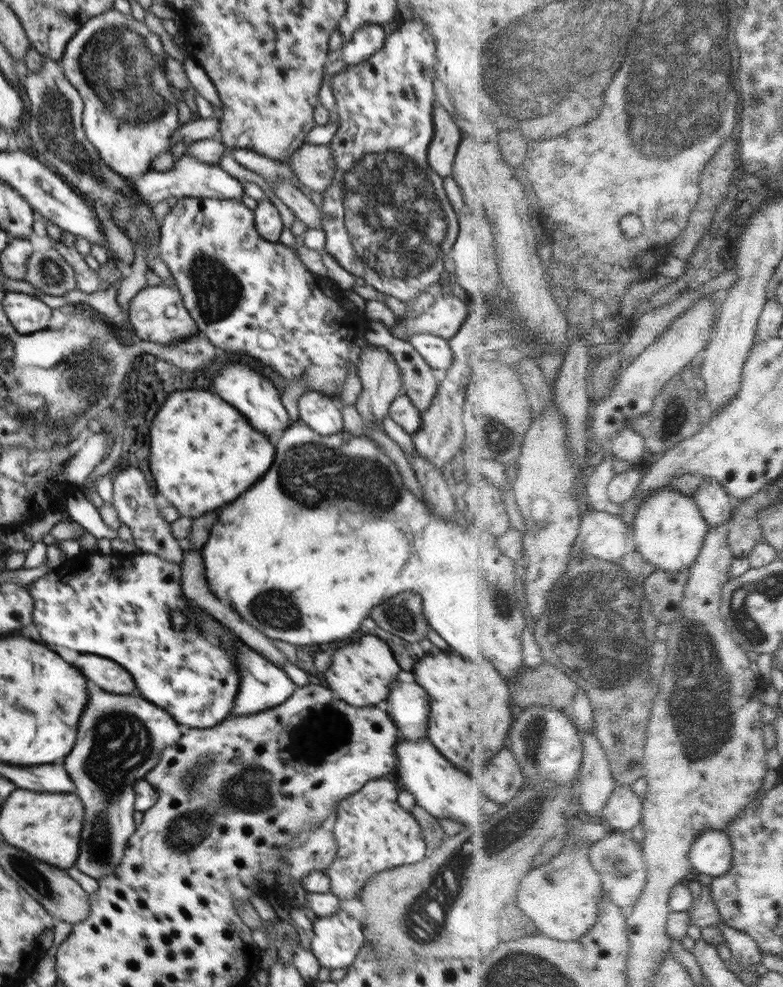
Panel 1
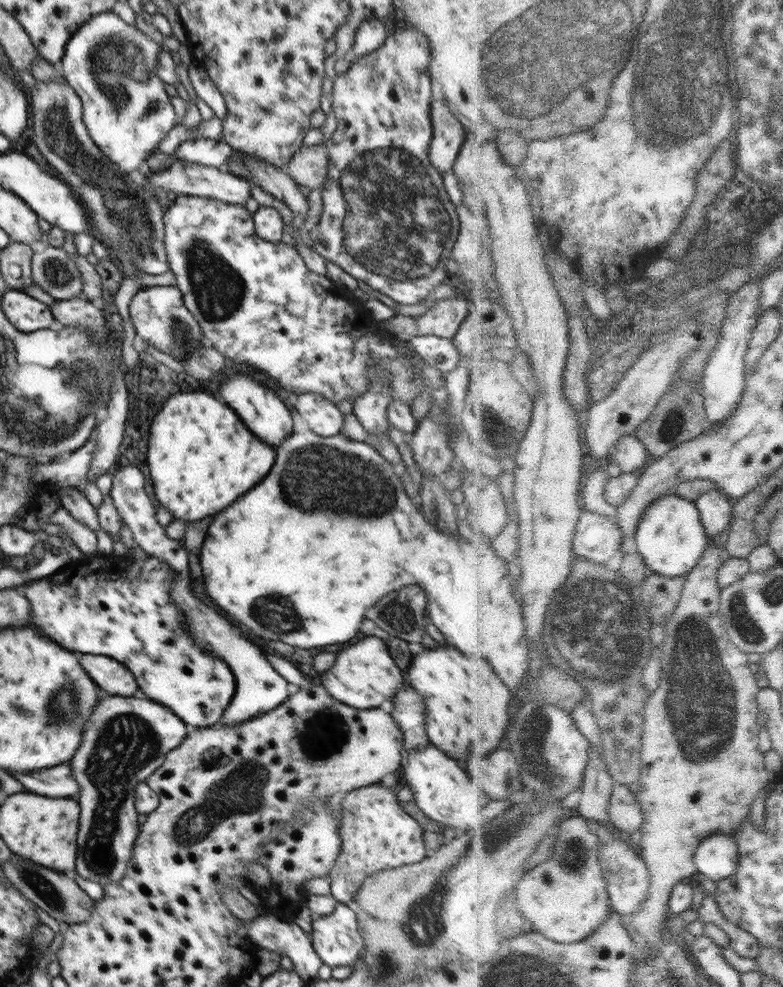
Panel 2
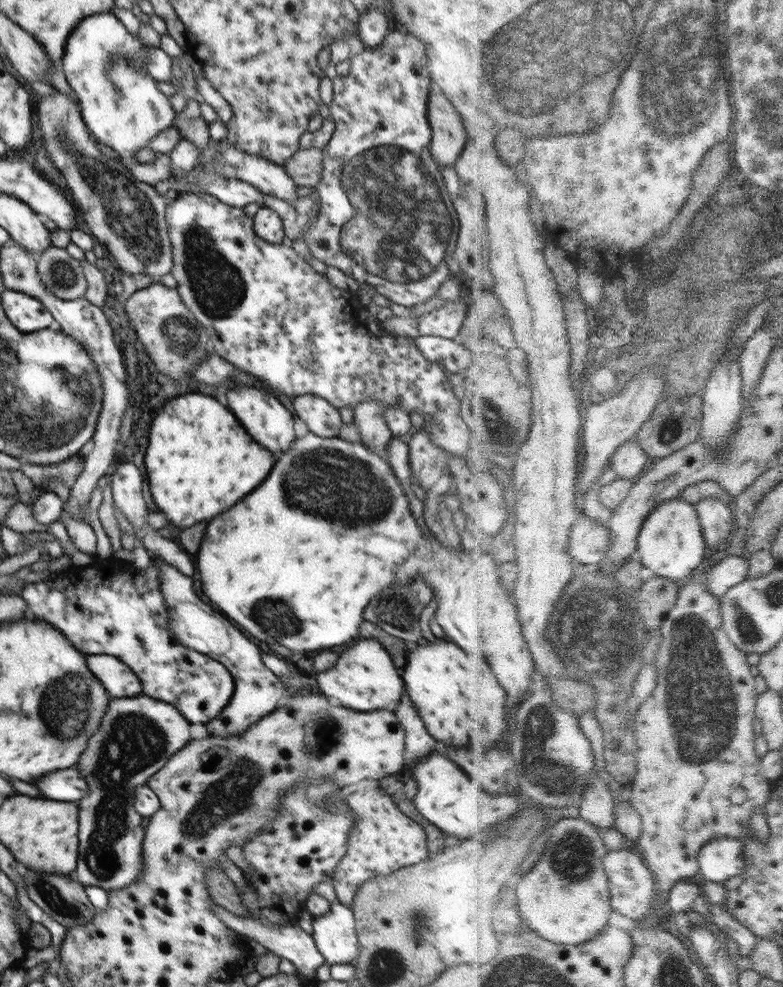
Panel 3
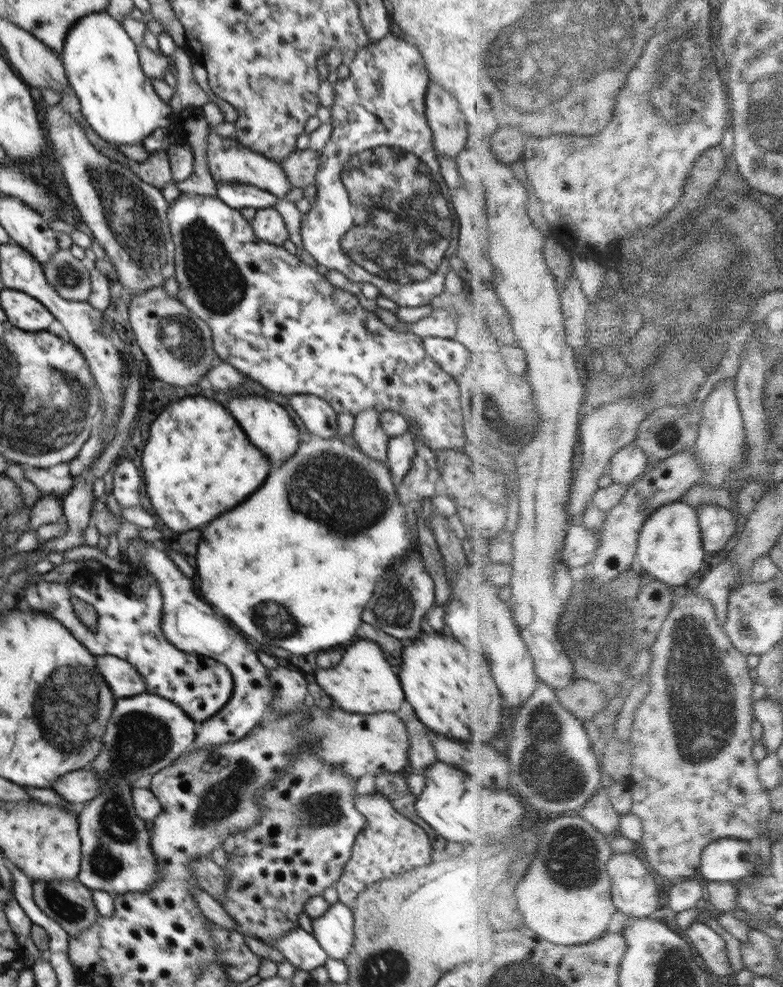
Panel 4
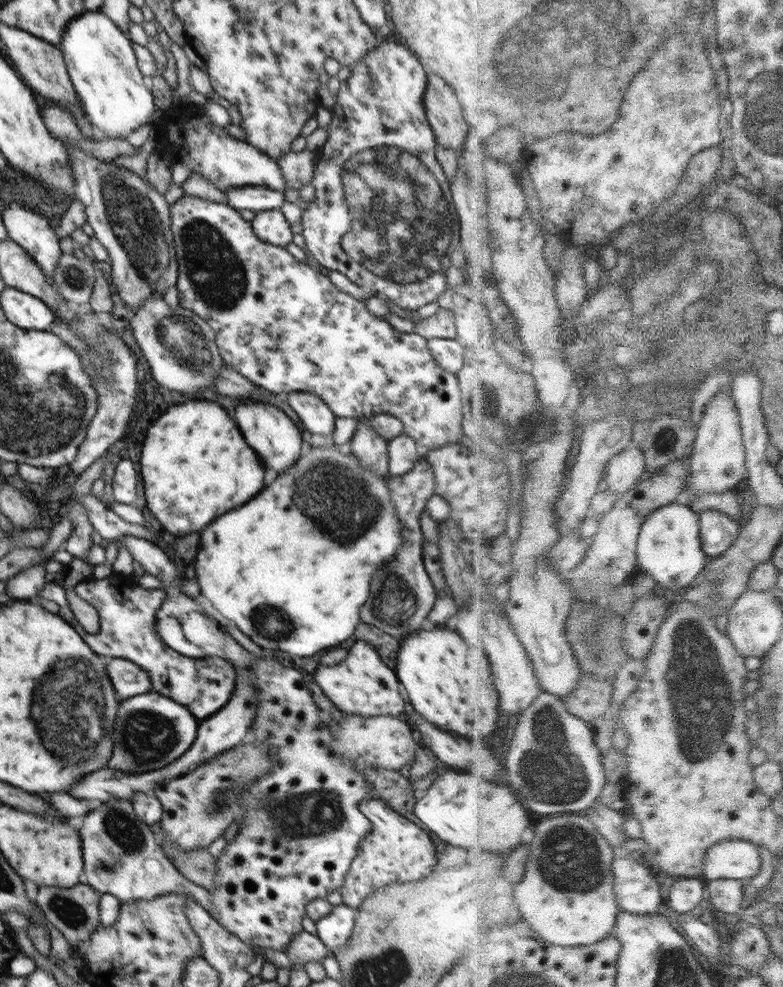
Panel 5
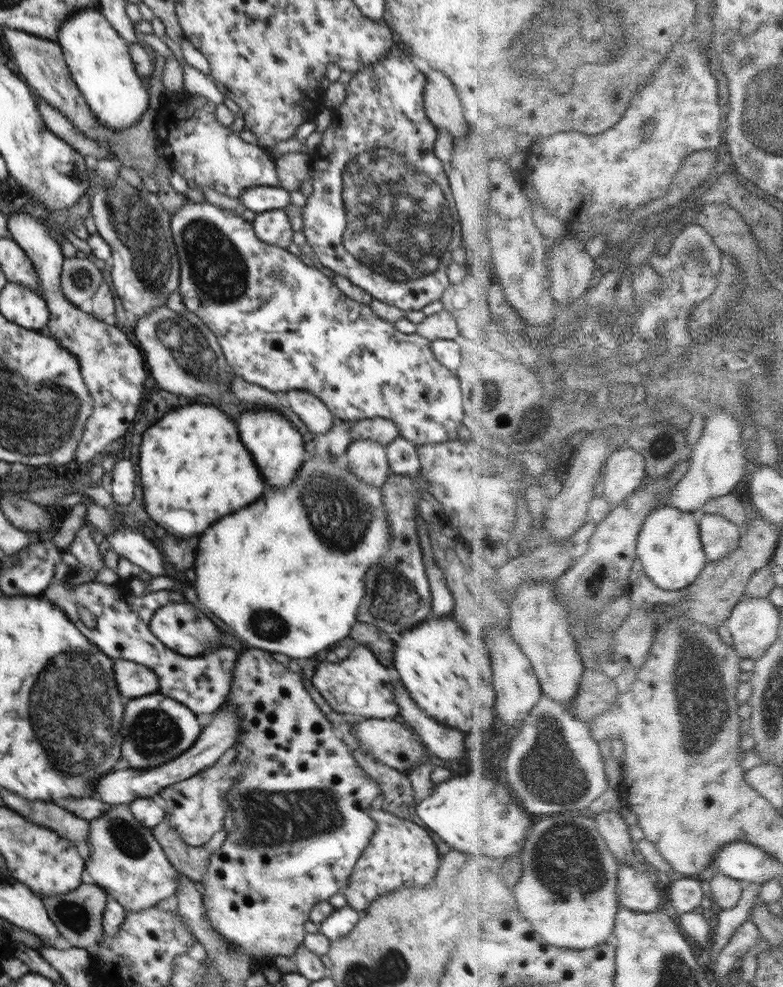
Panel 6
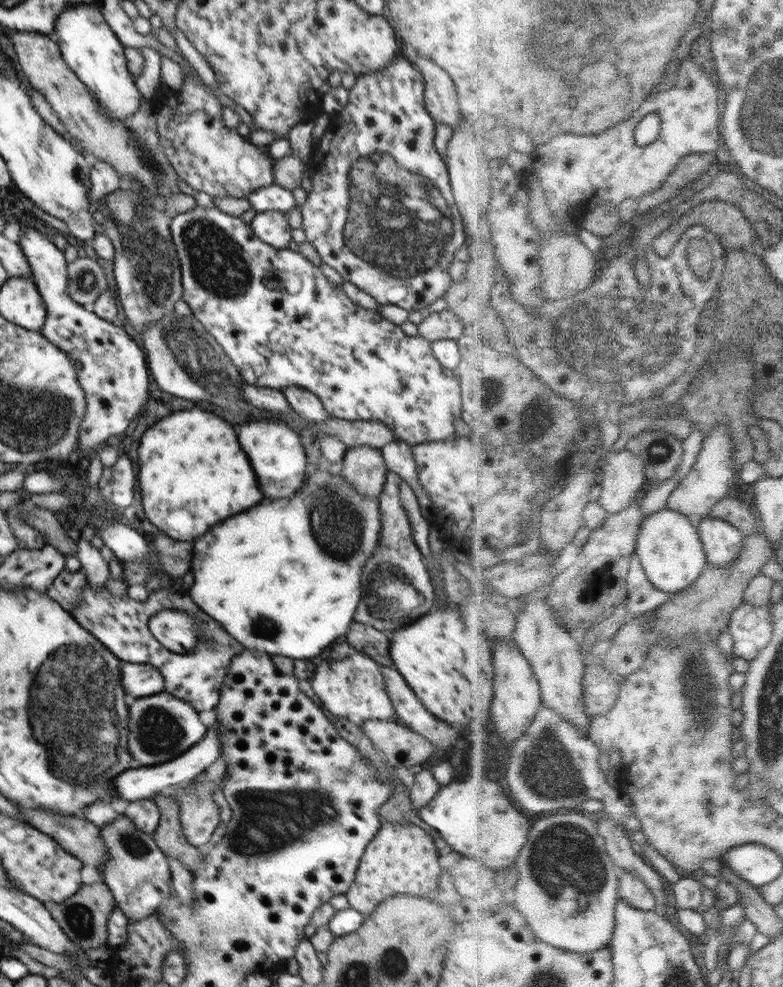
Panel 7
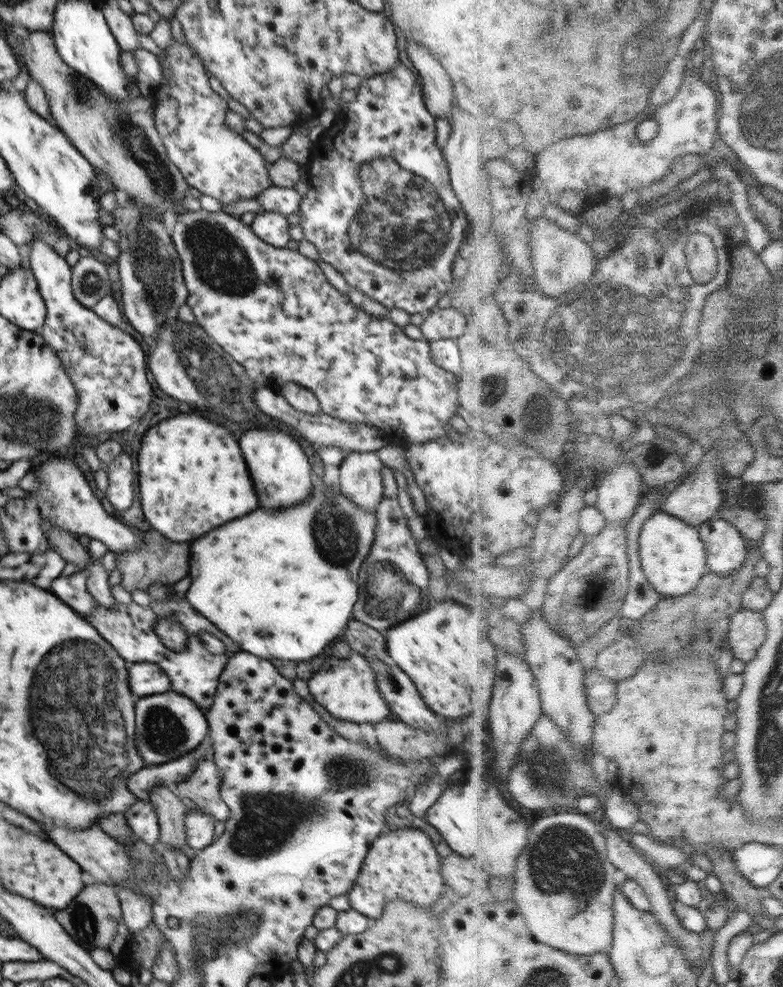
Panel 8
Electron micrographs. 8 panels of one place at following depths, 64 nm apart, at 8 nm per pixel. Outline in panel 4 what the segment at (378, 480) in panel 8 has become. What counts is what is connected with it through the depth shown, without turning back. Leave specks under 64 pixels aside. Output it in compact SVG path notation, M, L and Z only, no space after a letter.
M374 408L362 410L355 415L353 441L356 447L369 458L374 458L383 464L387 463L387 446L391 440L381 426L381 413Z

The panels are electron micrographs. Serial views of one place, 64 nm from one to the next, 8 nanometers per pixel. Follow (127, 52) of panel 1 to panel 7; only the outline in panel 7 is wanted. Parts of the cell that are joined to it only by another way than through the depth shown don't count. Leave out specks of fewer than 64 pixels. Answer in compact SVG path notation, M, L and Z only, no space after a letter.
M92 4L66 6L56 18L53 39L58 43L65 64L88 86L88 92L92 94L92 98L98 102L98 106L104 110L108 118L124 120L132 116L142 106L142 102L147 100L136 86L135 76L128 71L124 45L104 20L101 10L94 8Z

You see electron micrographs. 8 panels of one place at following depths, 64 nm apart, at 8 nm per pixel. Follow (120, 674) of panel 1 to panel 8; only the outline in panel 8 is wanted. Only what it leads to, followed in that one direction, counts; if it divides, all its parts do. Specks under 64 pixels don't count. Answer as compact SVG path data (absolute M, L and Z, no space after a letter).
M142 662L128 668L128 686L132 694L142 697L170 690L170 681L158 664Z

